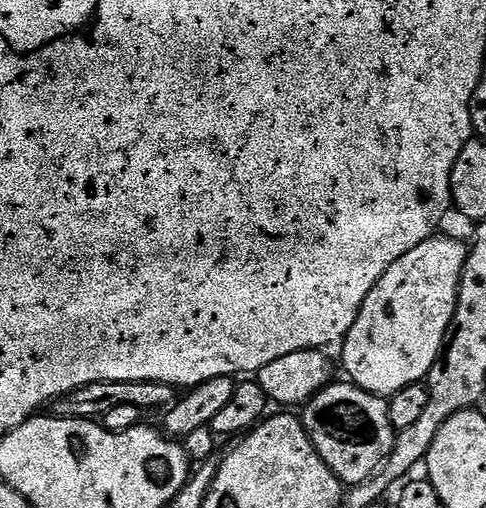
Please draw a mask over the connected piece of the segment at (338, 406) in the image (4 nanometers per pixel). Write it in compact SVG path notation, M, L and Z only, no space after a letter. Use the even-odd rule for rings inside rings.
M331 383L321 389L312 400L306 402L300 416L302 426L306 428L306 434L310 436L310 442L316 447L320 459L324 459L324 463L337 475L343 486L353 487L364 483L381 469L394 446L396 431L390 422L390 406L383 398L359 389L353 383L345 384Z

